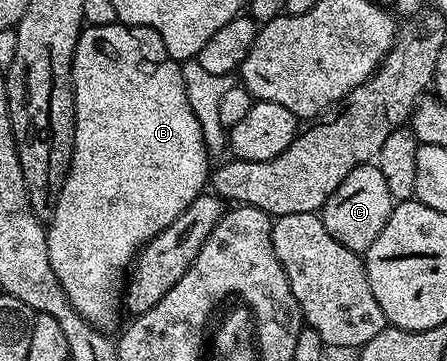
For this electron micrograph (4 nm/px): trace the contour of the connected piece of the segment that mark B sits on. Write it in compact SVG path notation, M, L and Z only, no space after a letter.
M123 23L88 25L80 31L80 38L76 41L72 56L72 101L76 105L72 162L68 168L66 183L58 195L58 207L46 225L50 267L54 267L54 275L62 291L66 291L66 299L70 299L76 310L101 331L111 330L111 325L116 321L116 308L119 310L122 305L122 286L126 281L126 270L136 260L137 253L144 248L147 241L154 239L154 235L166 231L166 227L170 227L170 223L174 223L174 219L178 219L178 215L182 215L182 211L186 211L186 207L190 207L190 203L194 203L194 199L205 192L210 181L210 158L206 143L202 139L202 127L198 127L198 118L190 108L190 99L186 99L186 83L182 83L180 65L171 59L151 61L144 54L139 39L132 33L135 32Z

